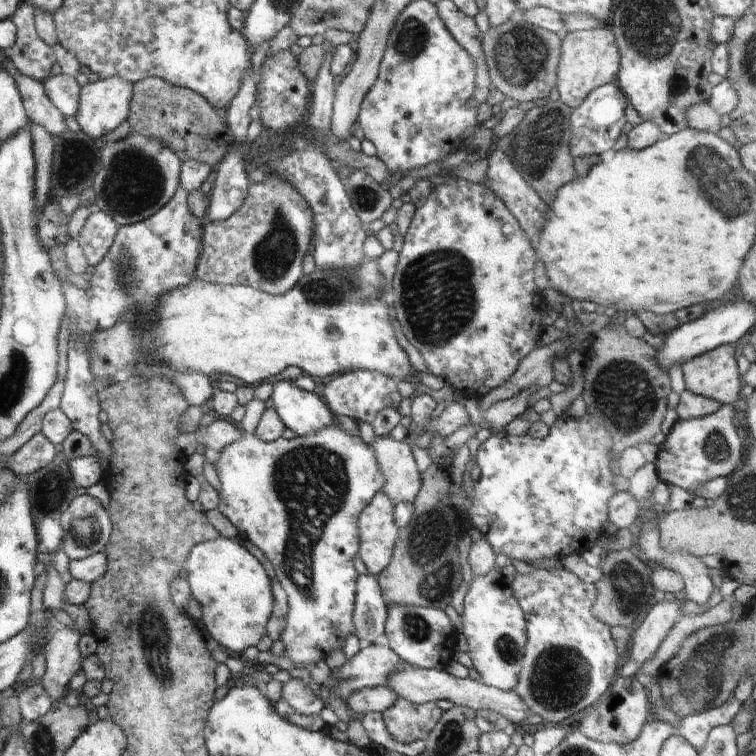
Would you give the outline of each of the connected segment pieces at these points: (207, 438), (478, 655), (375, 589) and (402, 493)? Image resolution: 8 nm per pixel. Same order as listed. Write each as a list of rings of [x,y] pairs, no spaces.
[[[215,418],[206,428],[197,428],[197,438],[200,447],[204,447],[203,456],[211,464],[216,464],[216,458],[220,456],[220,452],[228,446],[228,443],[240,440],[242,432],[232,425],[228,420]]]
[[[492,570],[486,576],[473,578],[464,596],[464,612],[461,617],[464,648],[482,677],[481,683],[514,692],[527,643],[526,619],[514,590],[510,590],[502,574]]]
[[[360,574],[358,595],[355,597],[355,635],[361,648],[385,641],[387,617],[390,613],[379,580]]]
[[[391,436],[376,437],[369,445],[374,447],[380,470],[386,479],[382,488],[384,494],[393,503],[413,504],[423,484],[410,445]]]

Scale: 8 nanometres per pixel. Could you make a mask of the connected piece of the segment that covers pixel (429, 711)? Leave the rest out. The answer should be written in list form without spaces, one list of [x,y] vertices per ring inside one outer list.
[[[398,697],[390,708],[381,712],[387,730],[398,742],[425,741],[440,720],[443,710],[436,703],[412,704]]]

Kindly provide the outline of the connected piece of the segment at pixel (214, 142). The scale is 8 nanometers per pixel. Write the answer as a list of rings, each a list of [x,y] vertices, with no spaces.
[[[156,77],[136,83],[129,122],[138,134],[160,138],[160,142],[174,150],[179,158],[196,160],[212,168],[224,160],[224,154],[232,144],[226,122],[204,96]]]

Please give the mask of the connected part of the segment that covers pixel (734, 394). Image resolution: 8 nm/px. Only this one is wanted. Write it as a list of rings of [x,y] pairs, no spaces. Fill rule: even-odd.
[[[732,345],[718,346],[681,367],[686,391],[716,400],[721,405],[732,404],[738,398],[742,382]]]

